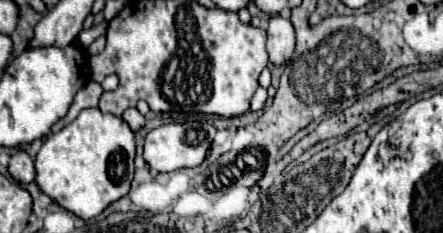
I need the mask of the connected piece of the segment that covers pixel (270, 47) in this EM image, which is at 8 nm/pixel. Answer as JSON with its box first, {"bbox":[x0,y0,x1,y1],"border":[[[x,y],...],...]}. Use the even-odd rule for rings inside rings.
{"bbox":[266,16,296,64],"border":[[[272,16],[268,20],[268,42],[266,50],[270,54],[272,64],[284,64],[290,60],[296,44],[296,34],[294,26],[286,16]]]}

